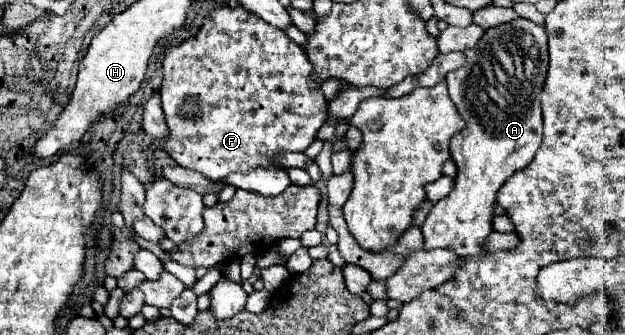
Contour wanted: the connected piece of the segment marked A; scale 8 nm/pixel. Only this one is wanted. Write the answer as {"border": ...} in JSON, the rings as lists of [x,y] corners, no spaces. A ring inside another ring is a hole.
{"border":[[[516,18],[488,28],[464,56],[464,66],[446,74],[450,100],[466,120],[466,128],[450,140],[450,158],[456,164],[454,188],[432,206],[420,226],[426,250],[448,248],[462,258],[484,254],[482,244],[492,232],[496,192],[516,170],[530,164],[542,142],[538,94],[548,70],[546,30],[526,18]]]}

